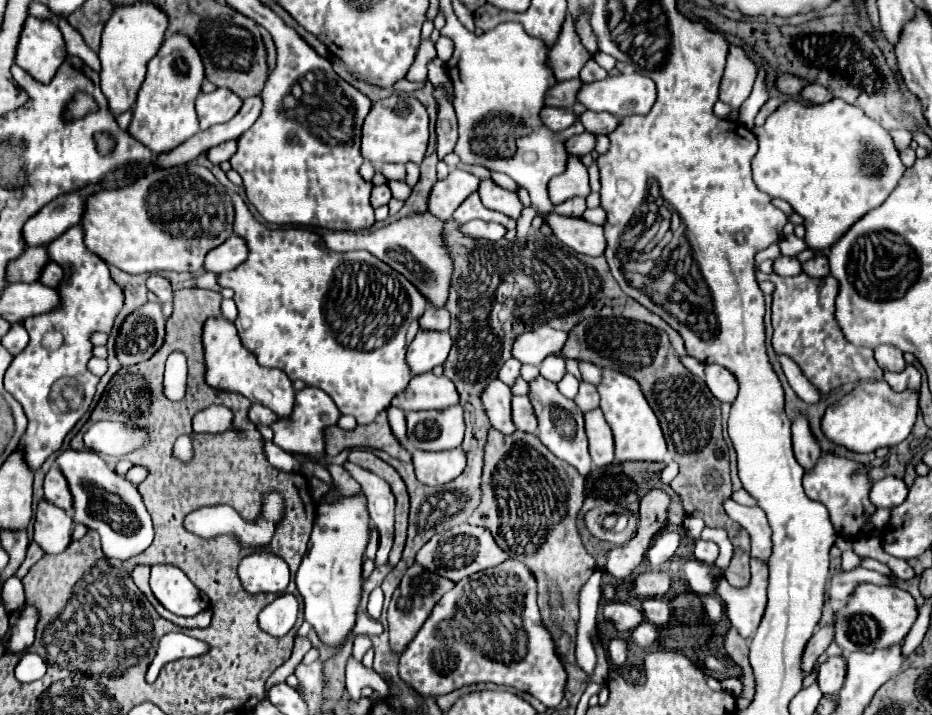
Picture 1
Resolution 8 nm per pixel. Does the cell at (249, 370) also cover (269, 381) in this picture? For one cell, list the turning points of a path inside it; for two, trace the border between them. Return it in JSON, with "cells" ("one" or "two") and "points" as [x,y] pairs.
{"cells":"one","points":[[258,378]]}

